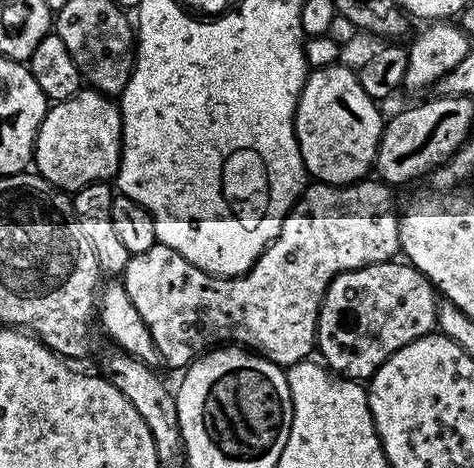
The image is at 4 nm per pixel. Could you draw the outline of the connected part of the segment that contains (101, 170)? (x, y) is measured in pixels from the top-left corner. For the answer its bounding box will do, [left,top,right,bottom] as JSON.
[32,87,122,191]

